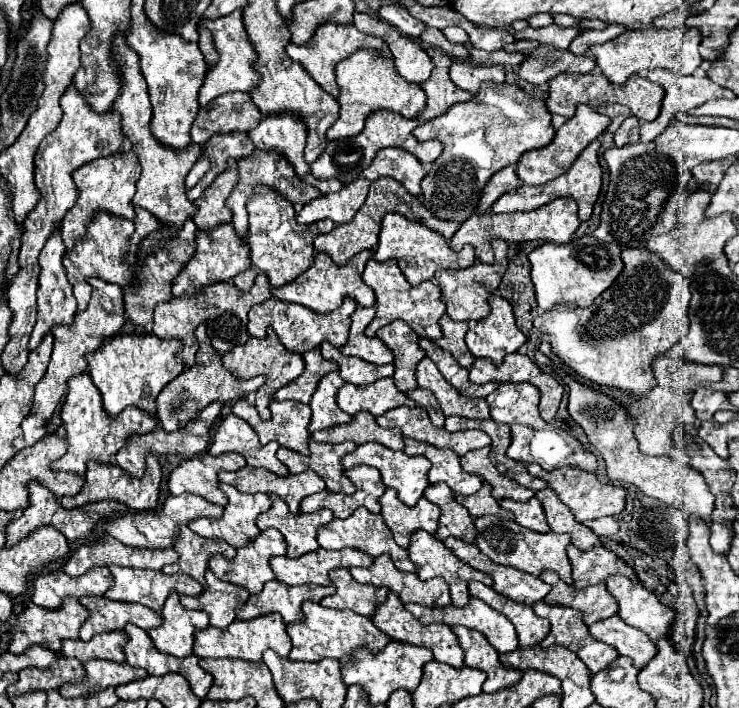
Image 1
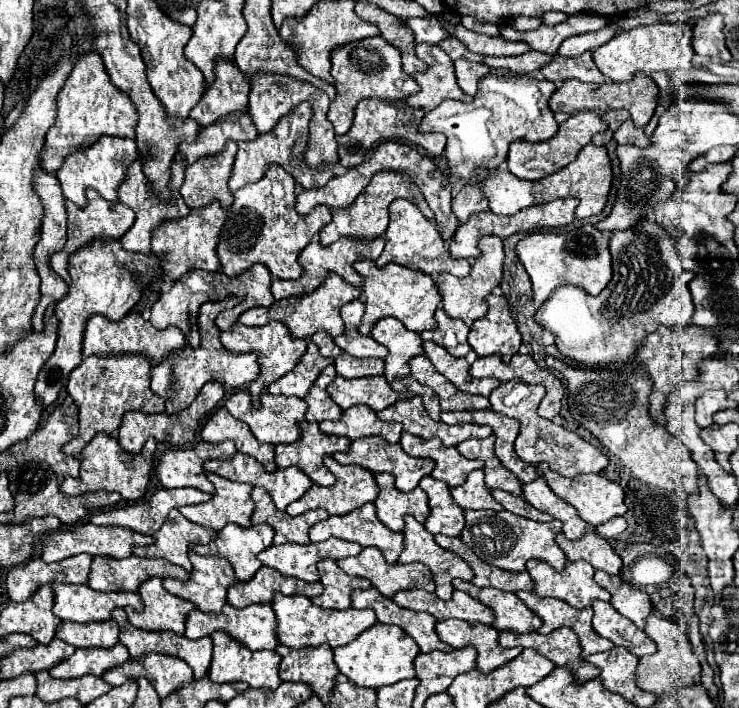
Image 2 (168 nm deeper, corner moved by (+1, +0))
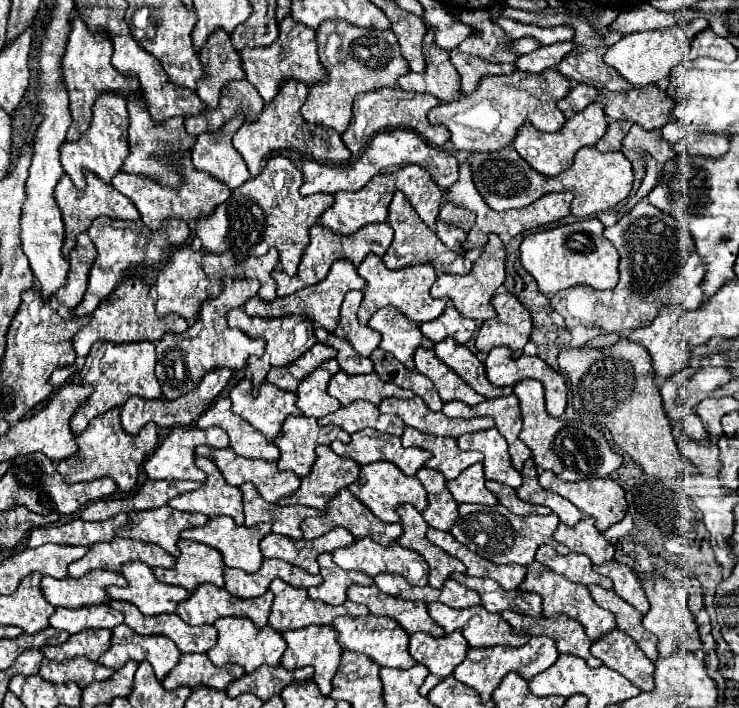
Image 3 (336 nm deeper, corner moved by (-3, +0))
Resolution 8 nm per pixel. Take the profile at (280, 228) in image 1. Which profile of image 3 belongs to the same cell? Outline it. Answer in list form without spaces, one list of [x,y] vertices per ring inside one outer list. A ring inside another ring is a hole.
[[[269,158],[257,178],[251,178],[233,190],[209,218],[201,218],[201,224],[197,224],[197,236],[201,238],[203,248],[213,254],[231,252],[237,262],[249,256],[261,256],[269,248],[277,248],[283,272],[295,276],[303,250],[309,244],[311,226],[317,224],[329,206],[333,206],[333,196],[329,194],[303,198],[299,194],[301,184],[301,172],[289,158]]]

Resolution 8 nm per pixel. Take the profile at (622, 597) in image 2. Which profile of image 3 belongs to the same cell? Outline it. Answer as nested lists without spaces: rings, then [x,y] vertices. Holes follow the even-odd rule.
[[[613,560],[613,562],[607,562],[603,566],[595,566],[595,572],[611,578],[615,594],[619,598],[623,598],[627,604],[631,604],[635,610],[639,610],[643,616],[649,612],[649,602],[645,598],[643,586],[629,566]]]

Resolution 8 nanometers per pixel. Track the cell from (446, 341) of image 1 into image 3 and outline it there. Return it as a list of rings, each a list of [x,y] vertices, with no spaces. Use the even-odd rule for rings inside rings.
[[[449,306],[437,320],[425,322],[419,328],[433,342],[453,338],[457,344],[467,344],[471,340],[473,332],[477,330],[475,322],[469,318],[463,318],[453,306]]]

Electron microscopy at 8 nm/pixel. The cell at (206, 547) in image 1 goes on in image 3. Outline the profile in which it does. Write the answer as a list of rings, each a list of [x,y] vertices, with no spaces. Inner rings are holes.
[[[163,506],[149,512],[133,512],[129,514],[129,530],[117,530],[117,536],[121,538],[133,538],[147,544],[157,544],[171,556],[179,558],[179,536],[187,528],[205,526],[209,518],[205,514],[189,514],[173,510],[171,506]]]

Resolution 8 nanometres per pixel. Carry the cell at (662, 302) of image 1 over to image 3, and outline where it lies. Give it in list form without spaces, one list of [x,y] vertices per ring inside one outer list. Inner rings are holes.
[[[641,200],[629,214],[625,214],[617,224],[613,224],[611,228],[605,228],[603,236],[617,248],[621,262],[619,262],[619,274],[621,280],[613,290],[593,290],[587,286],[571,286],[565,288],[561,292],[557,292],[551,298],[551,308],[555,312],[559,312],[565,318],[565,328],[571,330],[573,326],[589,326],[589,328],[601,328],[605,334],[613,334],[613,332],[623,332],[623,330],[635,330],[635,328],[643,328],[649,326],[653,322],[653,318],[659,314],[659,310],[667,304],[681,304],[687,310],[695,310],[699,308],[699,304],[703,302],[703,292],[699,288],[705,268],[701,266],[701,260],[695,254],[695,246],[693,240],[687,236],[687,232],[681,232],[681,224],[657,210],[655,206],[651,206],[649,202]]]

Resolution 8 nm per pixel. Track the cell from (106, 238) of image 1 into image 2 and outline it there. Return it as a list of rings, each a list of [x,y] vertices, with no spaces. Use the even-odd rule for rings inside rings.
[[[87,190],[87,206],[79,208],[73,206],[73,202],[65,202],[67,206],[67,244],[63,246],[63,250],[55,252],[51,256],[51,268],[65,280],[69,282],[69,274],[67,274],[67,260],[69,256],[79,250],[81,246],[89,244],[93,238],[103,238],[103,240],[115,240],[121,238],[135,222],[135,214],[133,210],[129,210],[129,206],[121,204],[121,202],[107,202],[105,198],[101,198],[95,190]]]

